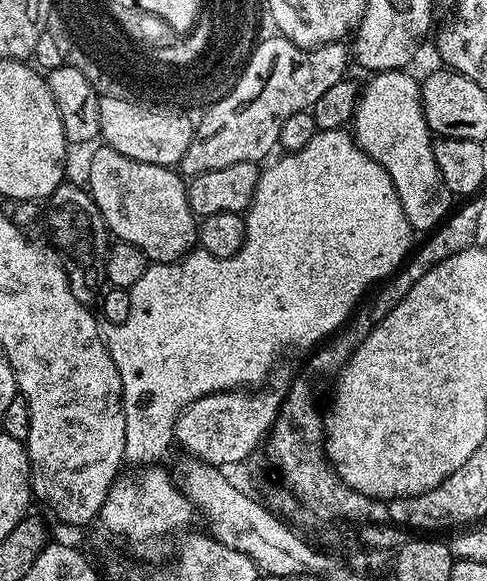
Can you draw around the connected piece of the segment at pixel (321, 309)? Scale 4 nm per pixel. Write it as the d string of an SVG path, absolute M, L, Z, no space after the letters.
M347 129L319 131L314 136L314 140L310 140L310 144L306 144L306 148L293 150L280 157L284 158L278 159L273 166L265 165L260 171L260 179L244 220L246 236L242 248L237 254L229 258L219 258L196 248L185 254L179 262L149 264L146 272L142 272L142 277L138 279L138 284L134 284L128 291L130 316L126 316L126 320L122 324L109 325L103 331L102 337L108 343L108 351L114 360L114 368L118 368L118 376L122 380L124 419L126 420L124 461L133 467L151 466L161 461L160 457L167 452L168 445L173 445L178 416L186 407L194 404L194 400L202 400L202 396L221 394L224 390L255 387L257 384L263 383L260 381L264 377L267 379L273 373L273 371L271 372L272 365L283 356L284 350L308 352L325 340L331 339L332 335L352 317L357 309L356 301L363 296L364 289L372 285L375 287L391 278L405 265L406 259L413 249L414 231L408 225L406 212L402 212L398 192L394 188L386 168L382 168L382 164L375 162L356 143L355 137Z

